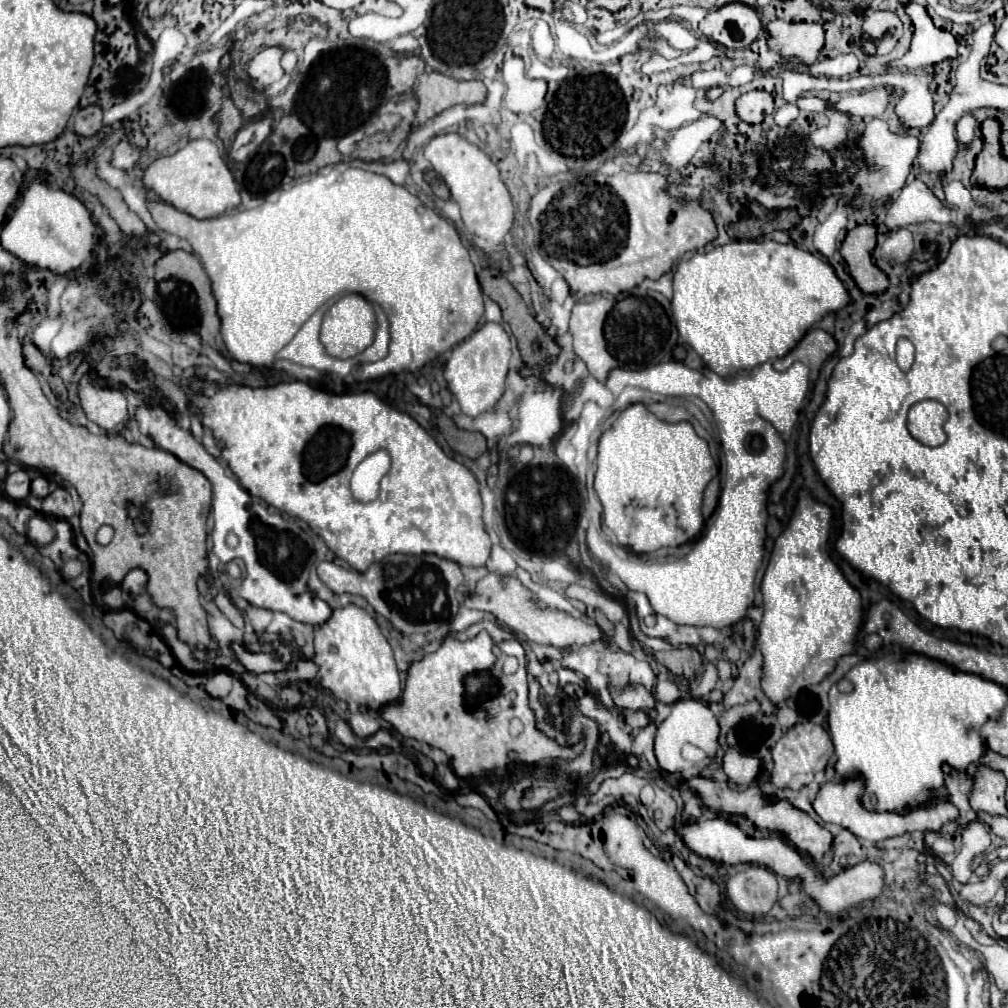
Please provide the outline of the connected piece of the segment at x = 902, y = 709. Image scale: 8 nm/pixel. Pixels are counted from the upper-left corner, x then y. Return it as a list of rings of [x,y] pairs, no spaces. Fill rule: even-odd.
[[[895,654],[883,656],[881,660],[865,660],[851,668],[845,674],[845,680],[851,682],[851,692],[839,692],[837,684],[829,690],[829,734],[835,744],[835,770],[841,778],[851,774],[863,776],[863,804],[873,812],[893,810],[905,814],[909,808],[927,802],[929,796],[941,796],[941,792],[945,792],[941,766],[949,764],[951,768],[965,770],[969,764],[977,762],[979,756],[985,754],[985,744],[977,734],[977,726],[989,718],[997,718],[1007,702],[1007,692],[999,684],[917,654]]]

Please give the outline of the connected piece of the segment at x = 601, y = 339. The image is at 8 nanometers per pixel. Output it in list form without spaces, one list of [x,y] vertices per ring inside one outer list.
[[[597,296],[587,302],[577,302],[569,320],[569,334],[573,336],[573,354],[587,364],[587,370],[597,380],[605,380],[609,370],[623,366],[619,358],[607,348],[605,340],[605,318],[607,300]]]

